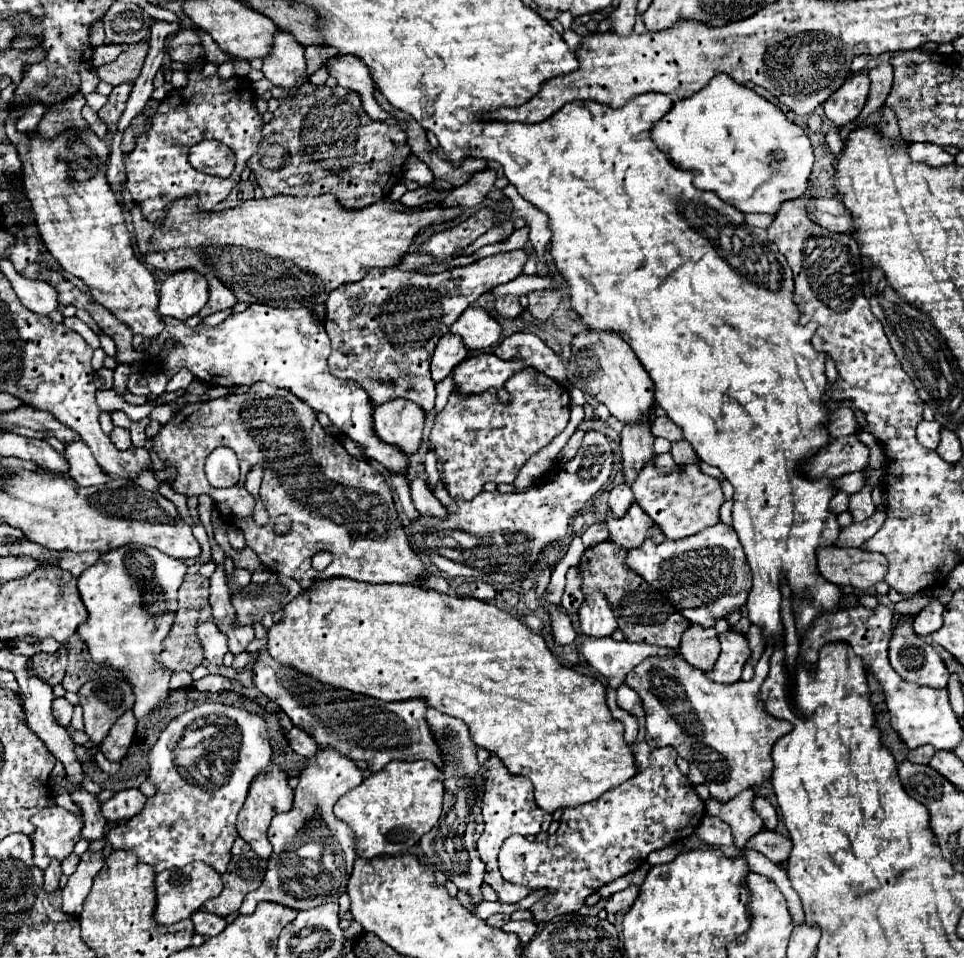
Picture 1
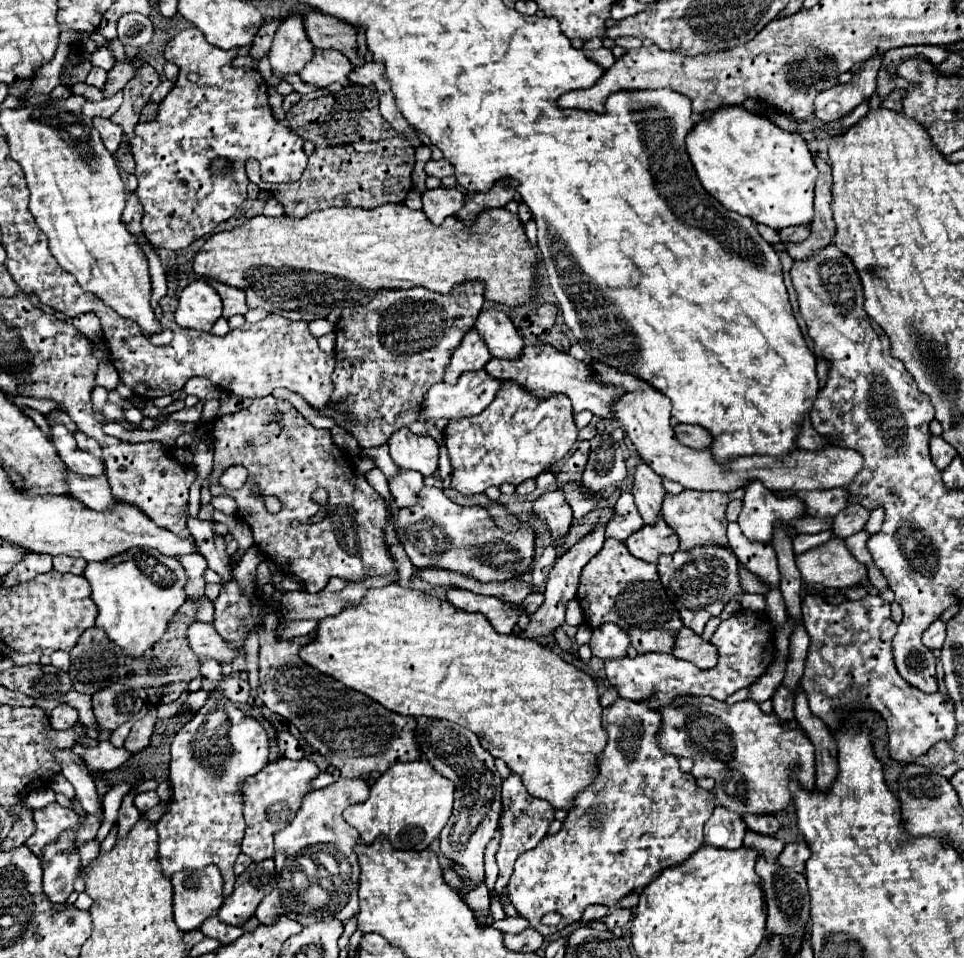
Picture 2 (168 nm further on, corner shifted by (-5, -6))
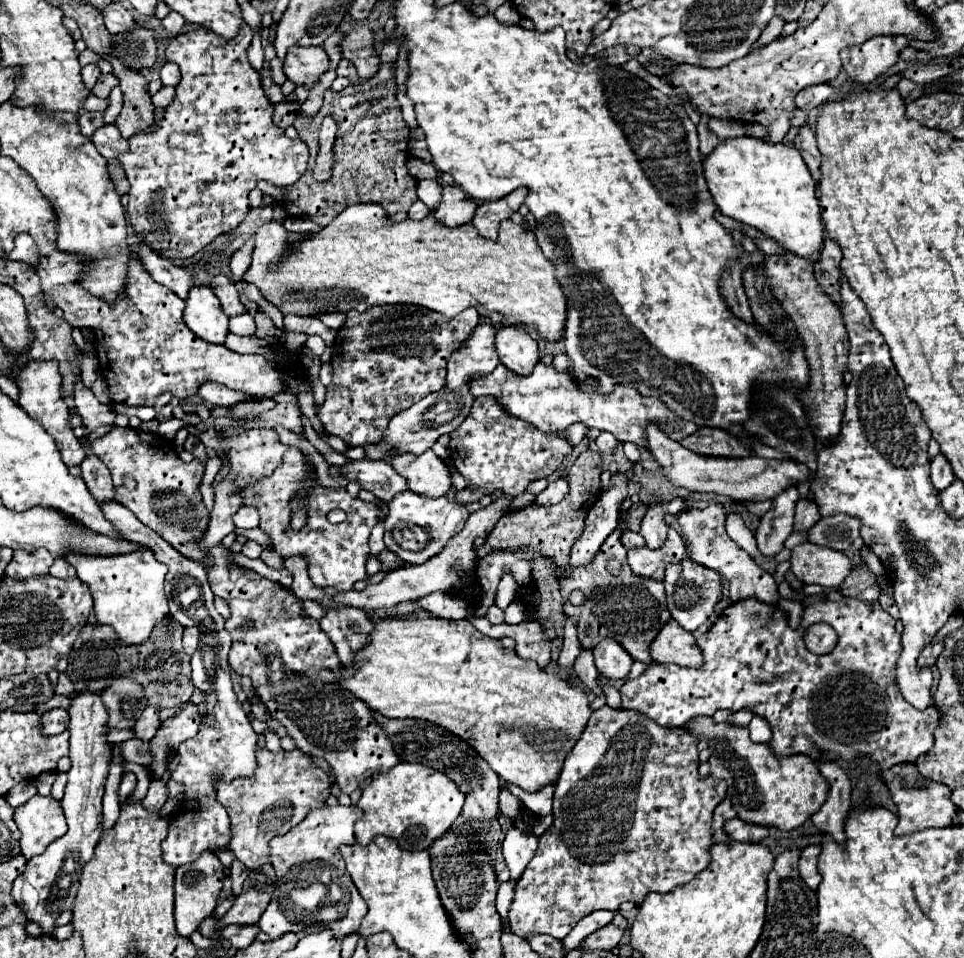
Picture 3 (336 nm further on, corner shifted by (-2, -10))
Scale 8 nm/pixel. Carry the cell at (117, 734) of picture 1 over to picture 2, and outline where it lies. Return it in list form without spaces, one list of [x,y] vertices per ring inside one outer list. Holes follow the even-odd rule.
[[[151,709],[147,717],[139,719],[139,721],[131,727],[129,737],[125,739],[125,749],[131,751],[131,753],[137,753],[137,751],[145,749],[145,747],[149,745],[149,741],[151,741],[153,727],[155,727],[155,709]]]

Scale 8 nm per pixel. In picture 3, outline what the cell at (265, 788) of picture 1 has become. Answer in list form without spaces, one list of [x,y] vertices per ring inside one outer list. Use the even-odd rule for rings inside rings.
[[[258,749],[256,757],[256,775],[216,785],[218,801],[228,811],[232,823],[230,849],[234,857],[248,869],[256,869],[268,863],[268,841],[274,835],[288,833],[288,829],[298,825],[310,809],[322,807],[326,797],[330,795],[328,775],[320,767],[316,767],[302,751],[294,749],[272,753],[268,749]]]

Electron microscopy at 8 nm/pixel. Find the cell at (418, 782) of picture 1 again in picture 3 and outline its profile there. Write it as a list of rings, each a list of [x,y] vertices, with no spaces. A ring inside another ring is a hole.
[[[402,761],[388,773],[376,775],[362,791],[358,807],[362,807],[364,815],[354,823],[356,841],[360,845],[368,845],[374,837],[386,835],[396,839],[400,849],[424,851],[450,829],[450,825],[458,819],[462,805],[464,793],[460,793],[454,781],[450,781],[444,773],[426,765]]]

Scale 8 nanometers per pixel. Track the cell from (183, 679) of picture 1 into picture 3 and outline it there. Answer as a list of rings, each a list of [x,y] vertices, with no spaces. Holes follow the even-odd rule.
[[[34,795],[16,809],[14,821],[20,829],[20,853],[30,859],[40,855],[54,839],[66,833],[66,817],[56,799]]]

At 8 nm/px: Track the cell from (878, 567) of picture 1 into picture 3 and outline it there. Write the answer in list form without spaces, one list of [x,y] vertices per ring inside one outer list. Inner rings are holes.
[[[802,543],[792,549],[790,557],[792,573],[806,585],[838,587],[852,571],[850,559],[830,547],[818,547],[814,543]]]

